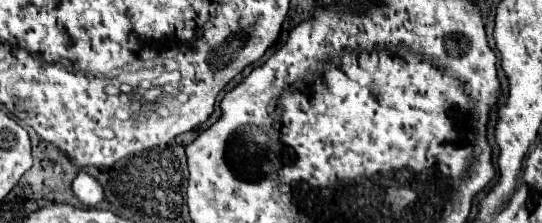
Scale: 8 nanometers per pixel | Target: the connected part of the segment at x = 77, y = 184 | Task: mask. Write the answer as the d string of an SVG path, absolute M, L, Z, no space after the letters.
M78 173L78 177L72 181L72 191L80 199L80 203L84 203L88 207L98 205L104 197L104 191L98 185L98 181L94 177L90 177L88 173Z

